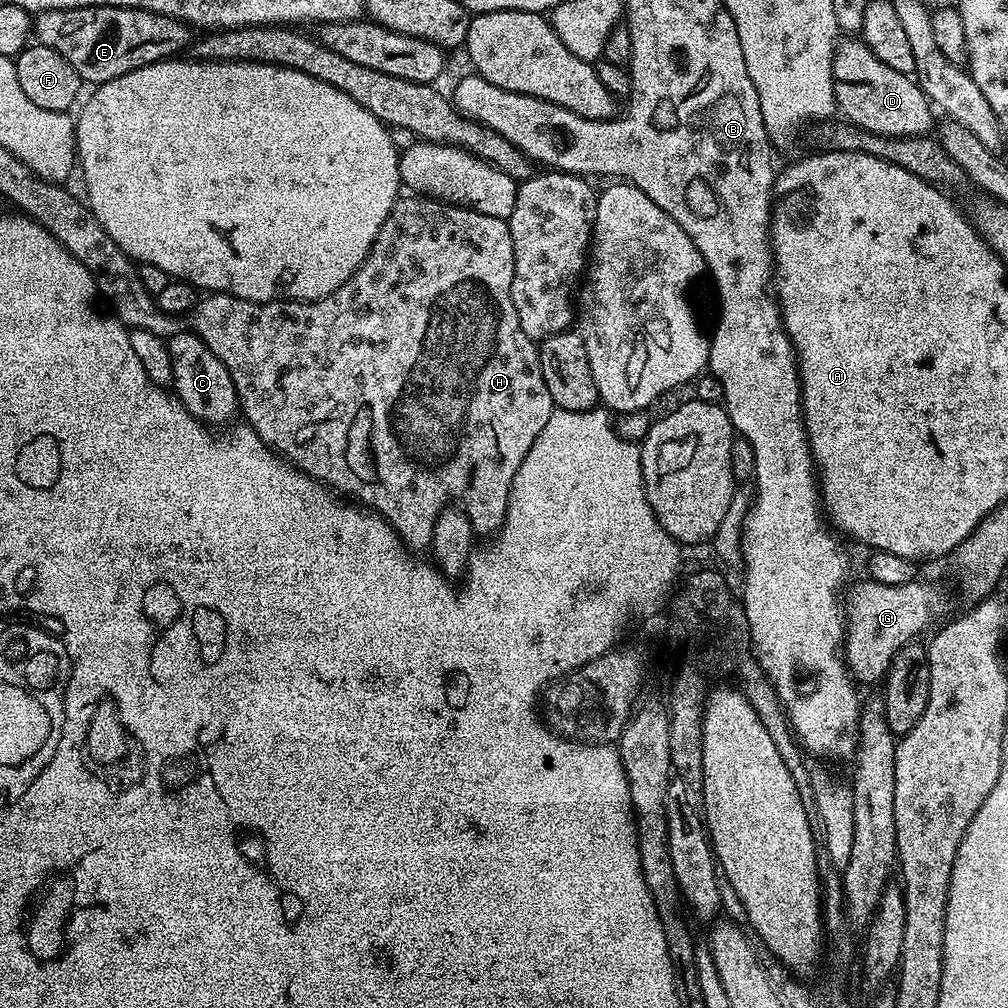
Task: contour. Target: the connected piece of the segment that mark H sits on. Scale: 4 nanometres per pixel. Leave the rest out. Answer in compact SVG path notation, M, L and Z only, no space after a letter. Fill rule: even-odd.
M404 194L390 210L362 266L358 266L352 277L332 294L317 300L271 300L263 304L231 296L229 292L214 292L197 299L190 313L190 328L206 342L206 346L210 346L222 366L230 370L242 416L244 412L243 419L273 452L280 453L307 476L331 486L337 493L384 517L409 549L427 549L432 542L436 519L450 502L463 509L477 533L499 533L506 518L514 474L518 466L522 466L522 458L526 458L538 434L542 434L542 426L550 422L550 414L554 410L550 390L546 390L546 382L542 378L537 341L531 340L526 330L522 330L518 310L514 310L513 282L514 242L510 238L507 220L490 218L490 214L482 214L467 206L445 204L443 200L419 194Z

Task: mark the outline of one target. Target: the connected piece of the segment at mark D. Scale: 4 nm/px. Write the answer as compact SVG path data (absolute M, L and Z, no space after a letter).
M844 38L837 43L832 59L832 77L836 107L839 115L849 124L883 136L923 136L933 131L934 105L928 95L920 89L919 83L909 73L886 66L886 62L882 62L882 58L878 58L874 50L870 50L870 46L864 44L863 39Z

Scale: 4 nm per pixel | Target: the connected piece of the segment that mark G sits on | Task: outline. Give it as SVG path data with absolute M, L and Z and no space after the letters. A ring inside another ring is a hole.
M864 578L846 596L846 635L842 655L855 679L861 685L883 681L892 660L900 648L917 639L916 635L936 616L936 588L920 584L919 579L908 584L886 586L877 580Z

